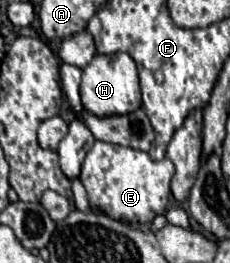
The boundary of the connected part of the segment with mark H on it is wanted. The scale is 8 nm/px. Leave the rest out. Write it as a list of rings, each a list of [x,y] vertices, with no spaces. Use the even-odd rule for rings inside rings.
[[[113,53],[113,55],[95,55],[93,61],[83,69],[81,81],[81,101],[87,111],[93,115],[125,115],[137,111],[141,107],[141,91],[137,65],[129,57],[129,53]]]

